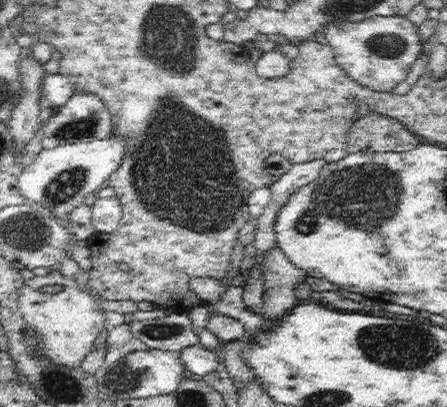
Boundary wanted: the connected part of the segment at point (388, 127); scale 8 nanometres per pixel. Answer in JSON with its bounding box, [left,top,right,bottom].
[347,111,420,152]

